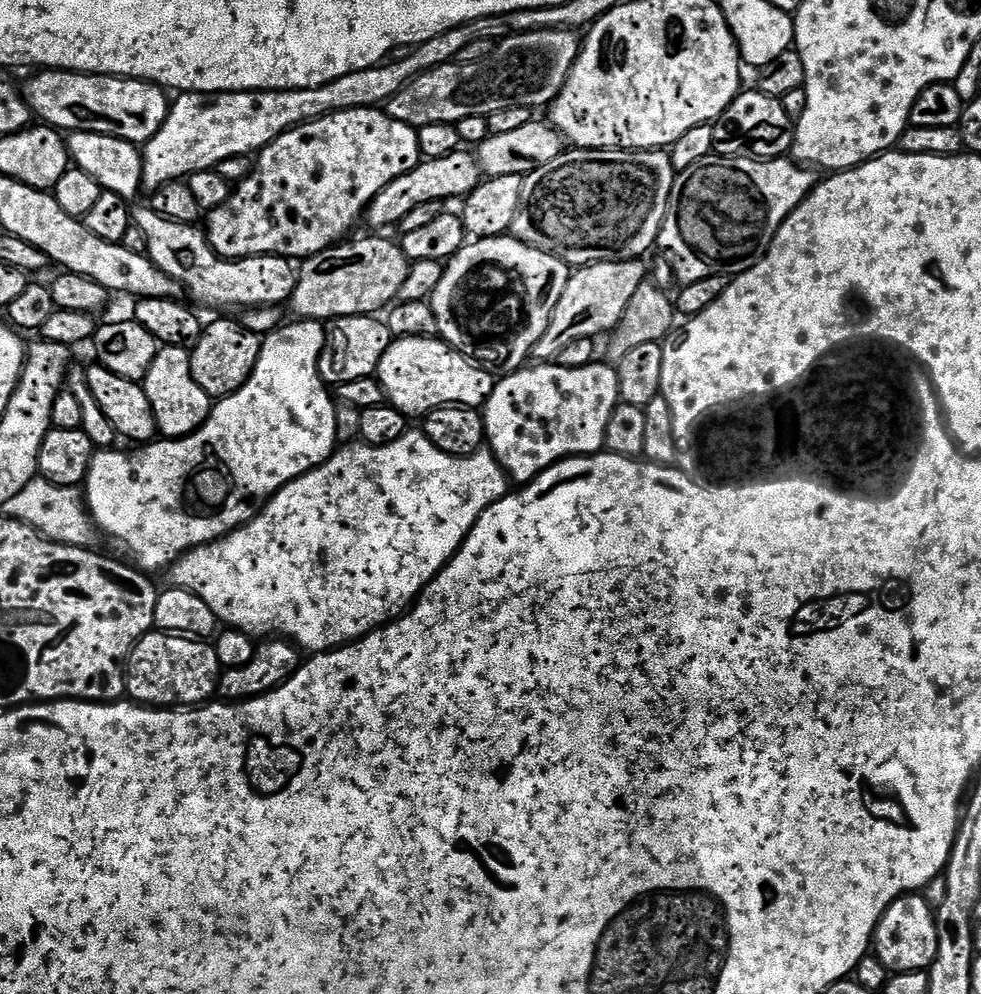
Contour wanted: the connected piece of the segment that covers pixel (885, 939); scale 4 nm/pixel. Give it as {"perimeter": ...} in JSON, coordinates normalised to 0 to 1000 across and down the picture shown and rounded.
{"perimeter":[[[938,899],[916,901],[899,920],[891,943],[891,961],[902,970],[906,979],[937,978],[949,974],[956,960],[956,932],[951,910]]]}

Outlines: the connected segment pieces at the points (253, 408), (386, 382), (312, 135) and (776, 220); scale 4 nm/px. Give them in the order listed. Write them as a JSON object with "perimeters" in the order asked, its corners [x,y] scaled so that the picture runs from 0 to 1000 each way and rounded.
{"perimeters":[[[[309,320],[301,323],[303,326],[291,325],[281,330],[278,334],[272,335],[268,339],[263,356],[263,364],[255,376],[255,380],[246,390],[219,403],[218,409],[212,423],[201,435],[195,435],[193,439],[185,439],[181,443],[170,441],[160,442],[158,445],[148,446],[140,455],[118,455],[119,453],[102,453],[95,458],[92,465],[90,480],[86,482],[84,494],[86,502],[90,505],[90,516],[94,518],[95,528],[103,536],[115,539],[124,550],[130,554],[129,562],[138,570],[148,577],[160,577],[166,573],[174,572],[175,566],[188,556],[196,551],[201,551],[207,547],[213,547],[219,543],[225,543],[227,539],[232,539],[240,531],[245,531],[264,517],[266,508],[277,502],[277,499],[284,493],[291,491],[297,483],[318,475],[326,467],[332,466],[337,461],[338,456],[345,450],[343,441],[343,407],[339,395],[335,387],[330,385],[326,379],[326,353],[330,347],[331,327],[325,322],[311,322]]],[[[409,338],[401,341],[393,356],[389,356],[383,378],[391,390],[394,405],[417,421],[431,421],[442,412],[462,408],[488,411],[499,400],[506,387],[506,382],[496,370],[489,369],[483,362],[476,362],[452,342],[439,338]]],[[[382,108],[334,113],[330,117],[325,117],[322,121],[314,121],[311,125],[302,126],[296,132],[287,134],[283,139],[279,139],[279,143],[275,143],[272,147],[265,150],[259,164],[256,166],[256,173],[238,188],[234,199],[230,203],[226,203],[217,213],[211,214],[210,225],[212,221],[212,229],[210,228],[210,236],[212,246],[227,262],[246,262],[256,258],[293,258],[299,264],[309,264],[315,258],[330,254],[333,249],[348,244],[354,238],[351,236],[366,221],[368,224],[369,218],[374,214],[379,200],[389,191],[393,191],[393,187],[398,187],[398,183],[402,183],[402,179],[410,179],[410,175],[422,171],[429,164],[430,158],[428,156],[428,148],[426,147],[425,130],[419,129],[414,123],[406,123],[402,119],[398,119],[394,112]]],[[[727,155],[690,173],[671,242],[672,253],[677,253],[676,261],[686,270],[688,285],[696,288],[725,278],[745,280],[768,270],[781,256],[797,223],[831,191],[834,184],[831,175],[827,168],[807,159],[768,159],[761,155]]]]}

